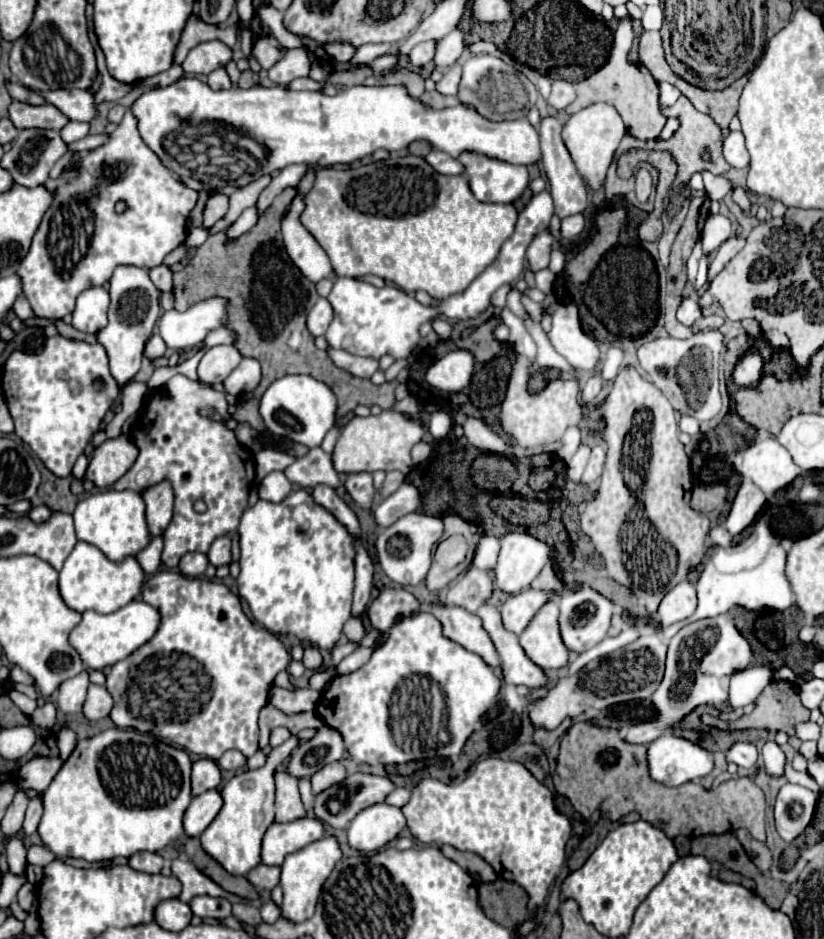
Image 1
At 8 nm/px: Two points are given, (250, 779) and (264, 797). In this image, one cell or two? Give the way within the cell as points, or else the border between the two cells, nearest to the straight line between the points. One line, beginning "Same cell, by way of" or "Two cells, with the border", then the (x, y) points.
Same cell, by way of (259, 785)

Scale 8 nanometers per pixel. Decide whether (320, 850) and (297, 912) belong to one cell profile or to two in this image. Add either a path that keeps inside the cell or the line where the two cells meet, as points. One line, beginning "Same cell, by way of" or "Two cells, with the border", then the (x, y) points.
Same cell, by way of (303, 877)

